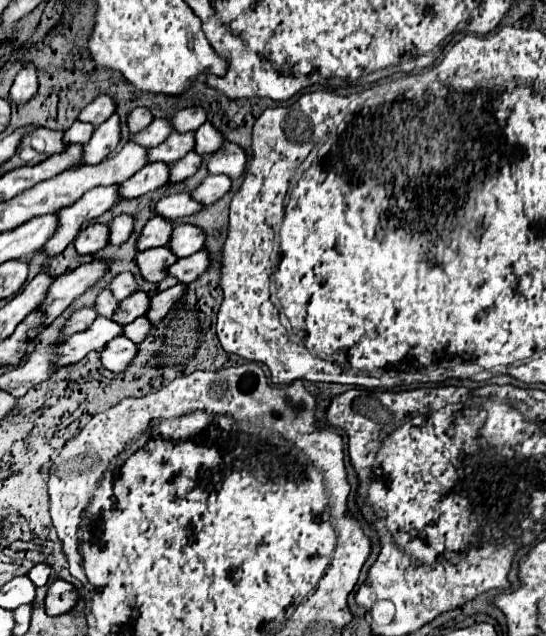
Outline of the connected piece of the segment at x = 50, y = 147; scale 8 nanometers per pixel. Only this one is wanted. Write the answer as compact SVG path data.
M40 127L40 129L32 131L30 135L26 135L26 137L22 139L20 147L36 145L38 141L44 141L44 149L38 149L38 147L36 147L36 151L40 151L40 153L36 155L36 163L40 163L40 161L48 159L50 155L62 153L62 149L66 149L66 143L62 141L62 137L64 137L64 133L54 133L52 129L42 129L42 127Z

